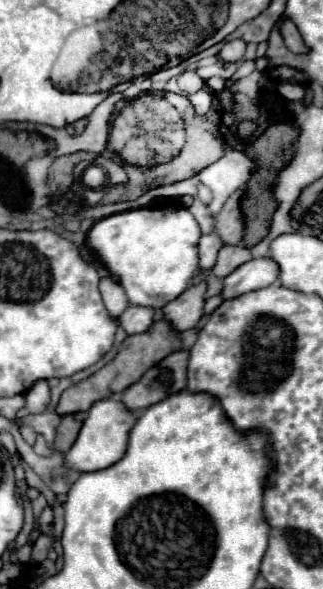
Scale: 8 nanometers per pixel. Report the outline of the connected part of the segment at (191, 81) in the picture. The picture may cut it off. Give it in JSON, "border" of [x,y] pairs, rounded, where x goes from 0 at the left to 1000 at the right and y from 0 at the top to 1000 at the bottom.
{"border":[[[573,121],[548,131],[548,141],[554,141],[554,151],[567,154],[616,154],[616,151],[647,151],[635,134],[622,134],[604,121]]]}

